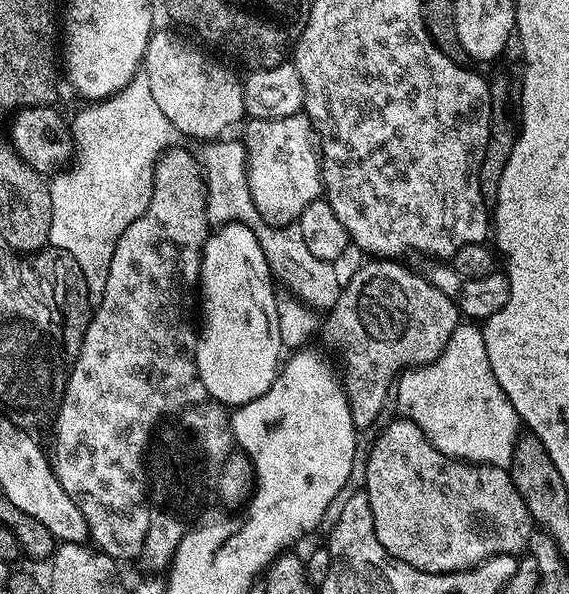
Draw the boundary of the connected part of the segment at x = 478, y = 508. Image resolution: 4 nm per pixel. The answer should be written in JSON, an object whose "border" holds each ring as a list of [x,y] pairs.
{"border":[[[396,419],[378,435],[374,447],[370,451],[370,463],[366,463],[366,479],[363,492],[370,499],[370,511],[374,519],[374,535],[378,535],[378,543],[386,547],[392,557],[402,559],[402,563],[410,563],[410,567],[418,567],[418,571],[427,573],[462,573],[466,569],[473,569],[498,555],[520,555],[527,550],[528,541],[534,532],[534,522],[518,487],[512,482],[511,472],[499,465],[481,465],[465,461],[458,457],[448,457],[442,451],[434,448],[422,435],[422,431],[412,421]]]}

